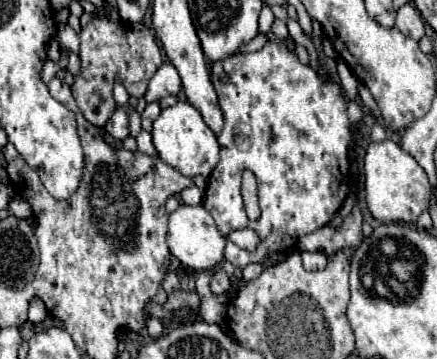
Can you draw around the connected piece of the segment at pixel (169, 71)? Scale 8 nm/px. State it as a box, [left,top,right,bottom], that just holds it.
[146,63,182,103]

